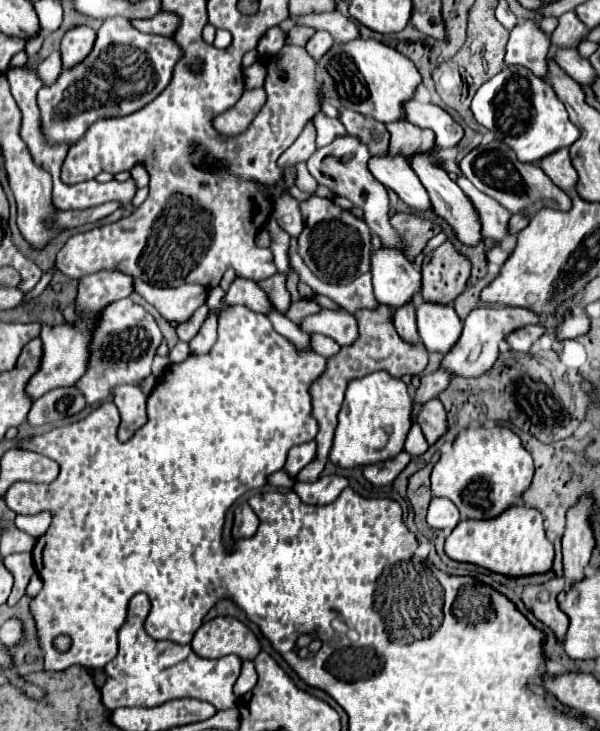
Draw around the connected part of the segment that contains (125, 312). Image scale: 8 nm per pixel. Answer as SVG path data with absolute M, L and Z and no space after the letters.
M130 298L112 302L100 316L100 324L94 330L92 356L88 372L76 382L76 388L84 394L90 406L104 402L110 396L110 390L120 384L136 384L144 376L150 376L152 358L156 348L162 342L160 328L156 320Z

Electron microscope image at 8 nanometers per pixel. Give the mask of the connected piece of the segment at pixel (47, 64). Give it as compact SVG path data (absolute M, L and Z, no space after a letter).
M54 50L54 52L40 64L38 74L40 74L40 78L44 80L44 84L52 84L52 82L56 82L56 76L60 74L60 70L62 70L60 52Z

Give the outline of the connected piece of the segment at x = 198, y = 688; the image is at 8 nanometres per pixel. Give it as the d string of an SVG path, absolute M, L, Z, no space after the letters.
M138 593L130 600L126 622L118 636L120 652L104 668L106 682L100 688L102 704L112 712L120 706L154 708L174 698L196 698L210 702L218 710L236 708L236 696L232 688L240 676L242 660L232 654L216 660L206 660L194 654L190 646L152 640L142 628L142 621L147 617L150 608L150 599L144 593Z

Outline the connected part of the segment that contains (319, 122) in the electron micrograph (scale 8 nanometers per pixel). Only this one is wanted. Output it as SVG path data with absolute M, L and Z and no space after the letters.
M318 112L314 116L314 126L318 130L318 146L328 146L332 140L336 140L336 136L346 136L346 128L342 126L340 120L330 120L326 118L322 112Z

